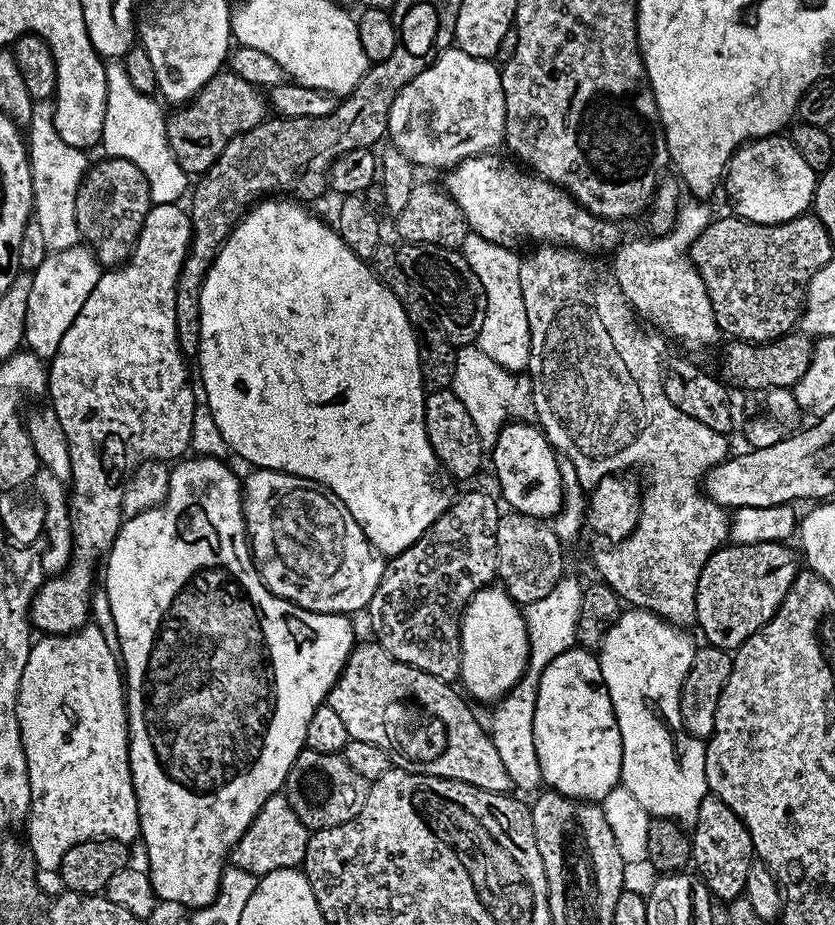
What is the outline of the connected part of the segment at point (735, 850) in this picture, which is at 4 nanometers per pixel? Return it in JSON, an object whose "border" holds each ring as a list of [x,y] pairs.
{"border":[[[707,795],[698,806],[696,822],[691,829],[692,858],[691,863],[696,864],[695,871],[702,877],[709,892],[717,901],[731,902],[743,897],[746,886],[746,874],[750,874],[750,866],[754,863],[752,839],[738,814],[726,806],[714,795]]]}

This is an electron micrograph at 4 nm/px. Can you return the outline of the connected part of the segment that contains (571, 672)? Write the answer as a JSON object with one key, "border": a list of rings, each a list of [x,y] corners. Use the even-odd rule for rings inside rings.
{"border":[[[579,646],[567,648],[565,652],[558,654],[558,658],[554,658],[554,662],[550,662],[550,666],[546,666],[538,686],[538,702],[534,706],[534,746],[538,750],[538,766],[542,770],[544,784],[553,792],[560,792],[563,796],[569,796],[575,800],[602,802],[606,798],[606,794],[610,794],[610,790],[614,790],[621,783],[622,734],[618,731],[618,722],[612,709],[610,694],[606,690],[604,679],[600,673],[600,661],[589,649]]]}

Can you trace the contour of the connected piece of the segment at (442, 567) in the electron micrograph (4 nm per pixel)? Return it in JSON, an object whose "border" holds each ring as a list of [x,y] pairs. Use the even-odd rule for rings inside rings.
{"border":[[[464,492],[453,499],[452,505],[443,512],[434,523],[422,534],[422,538],[418,538],[412,543],[408,549],[402,554],[391,557],[385,563],[384,573],[382,574],[382,582],[378,582],[378,590],[374,590],[374,598],[370,598],[366,609],[366,617],[372,623],[372,632],[375,643],[383,646],[387,652],[396,660],[402,661],[404,664],[414,666],[418,670],[422,670],[426,674],[430,674],[439,680],[455,681],[460,674],[460,618],[464,614],[464,607],[470,602],[470,598],[478,590],[489,587],[497,579],[496,574],[496,535],[498,534],[498,522],[502,515],[501,509],[496,509],[495,495],[487,496],[484,492]]]}

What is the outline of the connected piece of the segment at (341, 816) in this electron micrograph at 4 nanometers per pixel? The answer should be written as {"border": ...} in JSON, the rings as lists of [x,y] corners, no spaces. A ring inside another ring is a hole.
{"border":[[[305,746],[298,758],[294,758],[294,766],[290,766],[282,792],[294,806],[298,818],[302,818],[309,830],[315,830],[333,828],[353,820],[362,806],[366,806],[369,783],[366,778],[362,778],[362,774],[352,769],[341,753],[322,754]]]}

